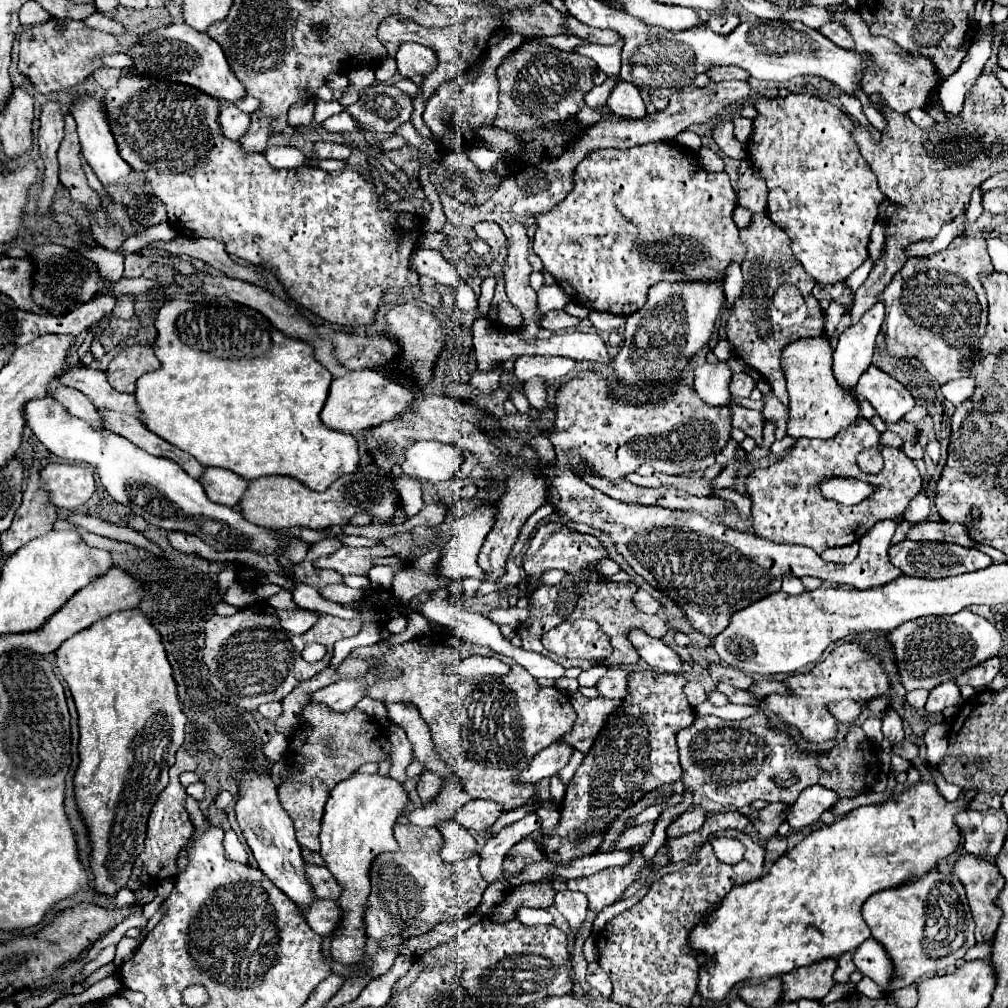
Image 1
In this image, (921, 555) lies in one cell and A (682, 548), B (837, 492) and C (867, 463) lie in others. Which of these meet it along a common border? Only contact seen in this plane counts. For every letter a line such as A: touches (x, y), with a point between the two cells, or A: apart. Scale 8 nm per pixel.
A: touches (892, 564)
B: apart
C: apart

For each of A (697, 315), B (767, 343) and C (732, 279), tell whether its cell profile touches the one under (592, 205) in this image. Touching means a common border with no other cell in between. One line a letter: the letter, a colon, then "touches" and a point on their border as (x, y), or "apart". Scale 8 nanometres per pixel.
A: touches (671, 282)
B: touches (743, 246)
C: touches (728, 264)

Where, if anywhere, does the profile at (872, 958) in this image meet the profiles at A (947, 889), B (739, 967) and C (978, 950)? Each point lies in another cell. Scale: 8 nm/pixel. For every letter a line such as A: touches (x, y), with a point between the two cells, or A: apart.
A: touches (888, 959)
B: touches (861, 943)
C: apart

